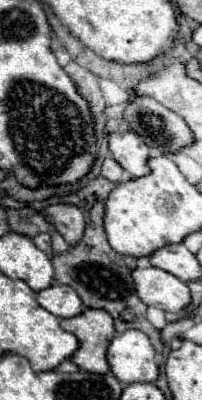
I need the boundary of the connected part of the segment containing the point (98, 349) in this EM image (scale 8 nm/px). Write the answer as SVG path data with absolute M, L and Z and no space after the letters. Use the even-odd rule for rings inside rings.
M85 308L83 314L61 320L61 328L79 338L79 348L71 356L71 362L77 364L77 368L91 374L109 372L105 352L115 336L115 328L113 318L105 310Z

